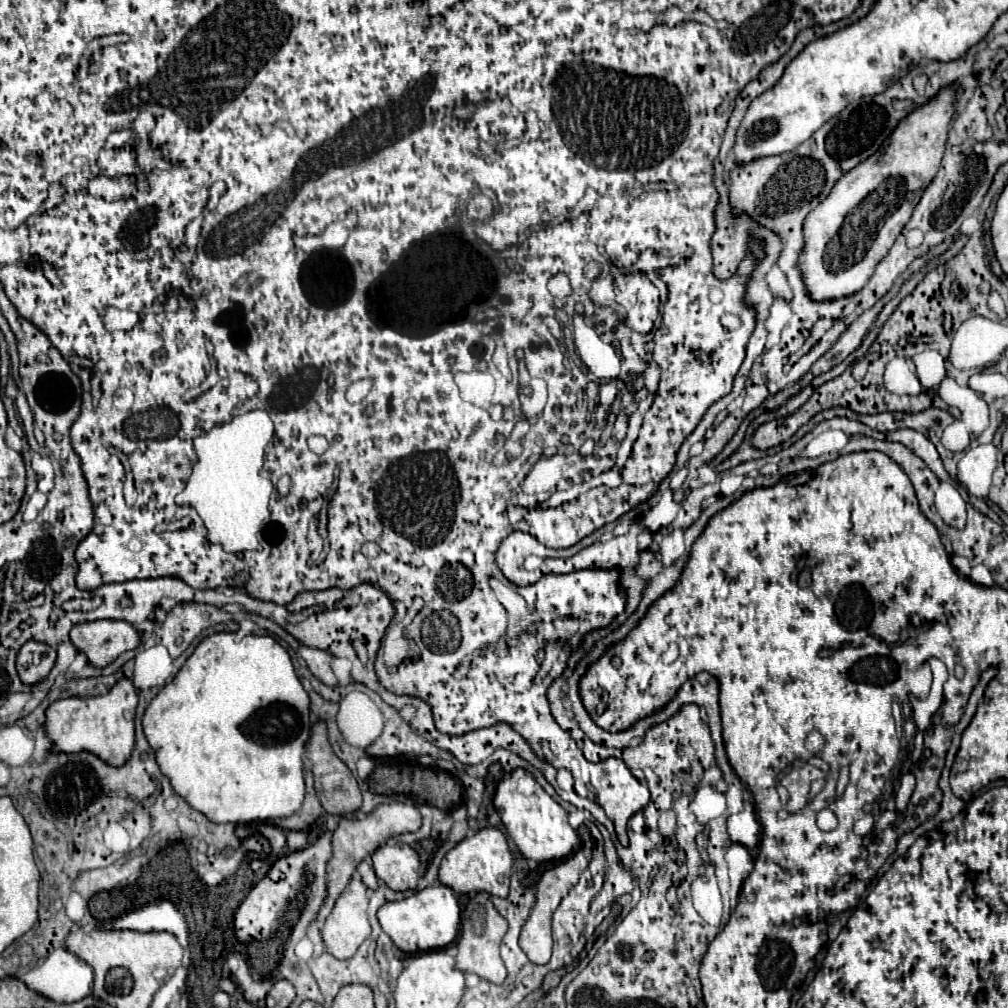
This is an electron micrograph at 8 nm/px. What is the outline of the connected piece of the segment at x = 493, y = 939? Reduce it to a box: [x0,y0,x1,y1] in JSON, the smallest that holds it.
[456,893,508,985]

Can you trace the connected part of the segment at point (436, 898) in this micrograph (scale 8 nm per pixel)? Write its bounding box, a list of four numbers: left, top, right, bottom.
[378,885,460,953]

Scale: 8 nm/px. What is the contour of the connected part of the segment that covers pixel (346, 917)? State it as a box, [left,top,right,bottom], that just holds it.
[322,875,372,959]

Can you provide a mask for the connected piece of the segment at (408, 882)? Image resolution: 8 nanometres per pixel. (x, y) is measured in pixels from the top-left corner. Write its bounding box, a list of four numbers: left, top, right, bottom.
[372,843,418,891]

